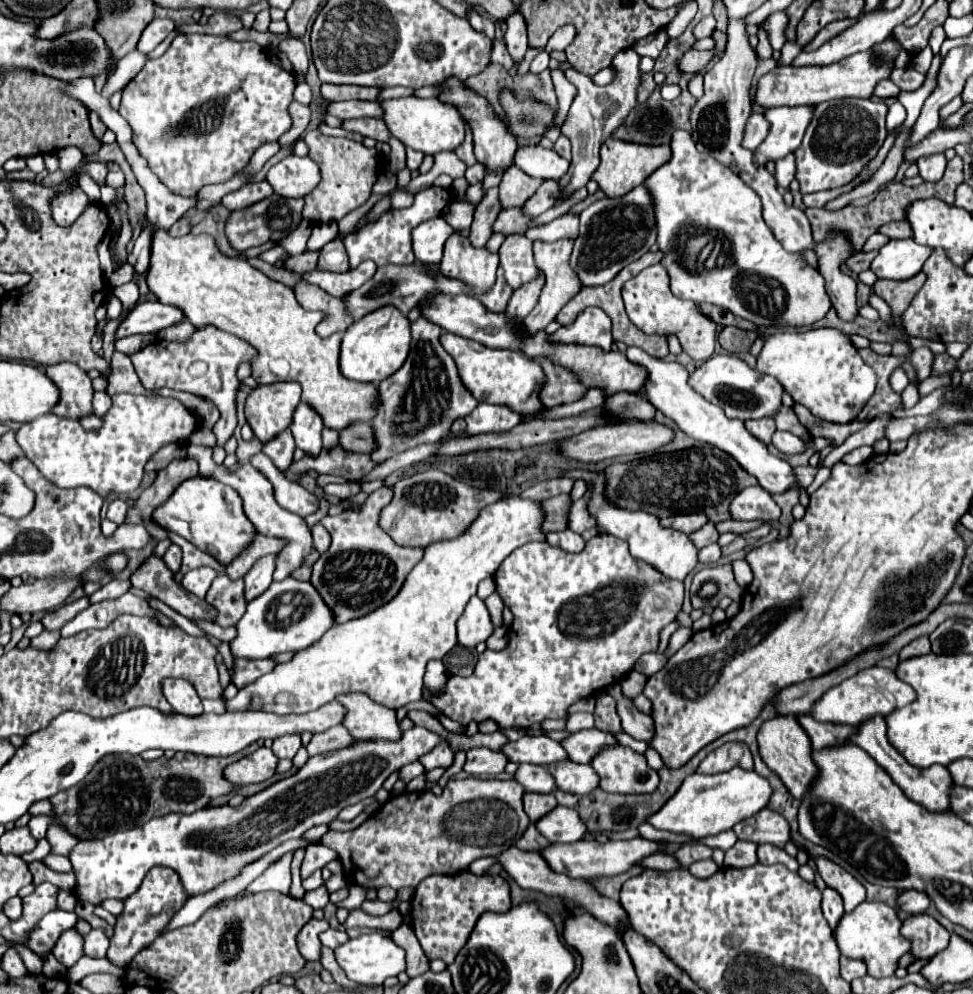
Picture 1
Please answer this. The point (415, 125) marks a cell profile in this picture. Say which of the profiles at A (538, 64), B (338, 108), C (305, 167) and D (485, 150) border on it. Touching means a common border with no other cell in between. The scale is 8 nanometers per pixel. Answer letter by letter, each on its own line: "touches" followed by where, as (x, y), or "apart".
A: apart
B: touches (381, 108)
C: apart
D: touches (453, 106)

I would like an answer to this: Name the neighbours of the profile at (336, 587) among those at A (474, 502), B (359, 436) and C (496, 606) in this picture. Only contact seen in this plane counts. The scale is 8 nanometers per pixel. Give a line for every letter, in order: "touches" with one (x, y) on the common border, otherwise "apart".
A: touches (386, 532)
B: apart
C: apart

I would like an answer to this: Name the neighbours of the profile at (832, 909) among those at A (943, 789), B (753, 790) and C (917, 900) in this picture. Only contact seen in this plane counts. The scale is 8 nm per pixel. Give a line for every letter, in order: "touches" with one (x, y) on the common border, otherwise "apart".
A: apart
B: apart
C: apart

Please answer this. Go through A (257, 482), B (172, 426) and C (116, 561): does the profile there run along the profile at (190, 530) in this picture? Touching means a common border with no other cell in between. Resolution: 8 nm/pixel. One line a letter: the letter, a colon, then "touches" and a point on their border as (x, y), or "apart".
A: touches (239, 496)
B: apart
C: apart

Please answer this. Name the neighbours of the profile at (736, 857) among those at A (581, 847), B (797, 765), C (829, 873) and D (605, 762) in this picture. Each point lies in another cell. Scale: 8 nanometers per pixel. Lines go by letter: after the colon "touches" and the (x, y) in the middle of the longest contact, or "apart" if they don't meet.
A: apart
B: apart
C: apart
D: apart

